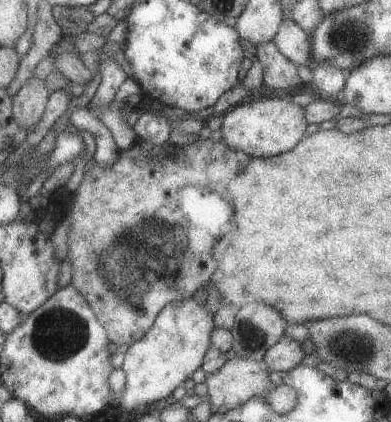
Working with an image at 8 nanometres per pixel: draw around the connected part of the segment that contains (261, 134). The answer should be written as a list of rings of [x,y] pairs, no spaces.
[[[275,94],[227,110],[221,126],[221,140],[234,152],[242,150],[249,158],[268,158],[292,150],[307,134],[308,125],[301,106],[294,104],[287,94]]]

